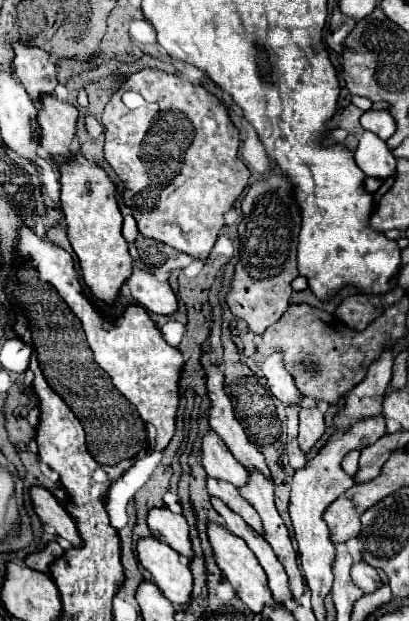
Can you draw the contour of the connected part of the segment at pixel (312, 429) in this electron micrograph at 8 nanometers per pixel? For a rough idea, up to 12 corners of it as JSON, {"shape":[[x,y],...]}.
{"shape":[[317,406],[299,410],[299,446],[309,452],[325,432]]}

